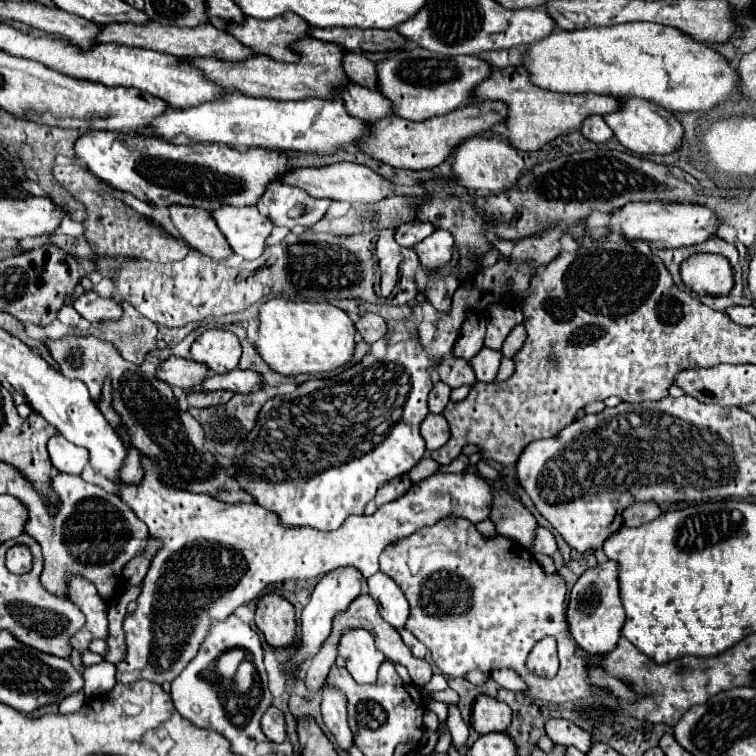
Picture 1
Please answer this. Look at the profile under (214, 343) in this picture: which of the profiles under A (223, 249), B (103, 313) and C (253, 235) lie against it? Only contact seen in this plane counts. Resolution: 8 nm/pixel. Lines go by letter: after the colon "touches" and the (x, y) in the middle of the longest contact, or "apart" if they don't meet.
A: apart
B: apart
C: apart

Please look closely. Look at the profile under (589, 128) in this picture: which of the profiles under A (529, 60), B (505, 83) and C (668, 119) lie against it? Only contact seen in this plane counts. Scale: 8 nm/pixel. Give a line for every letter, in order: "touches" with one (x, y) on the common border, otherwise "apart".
A: apart
B: touches (588, 116)
C: touches (607, 125)

